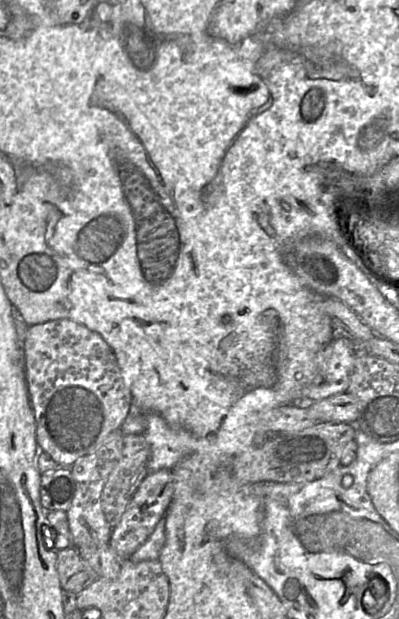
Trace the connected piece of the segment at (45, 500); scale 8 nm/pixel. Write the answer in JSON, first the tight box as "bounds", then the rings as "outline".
{"bounds":[40,467,75,512],"outline":[[[59,467],[41,474],[40,501],[46,512],[65,511],[72,505],[75,481],[70,467]]]}

